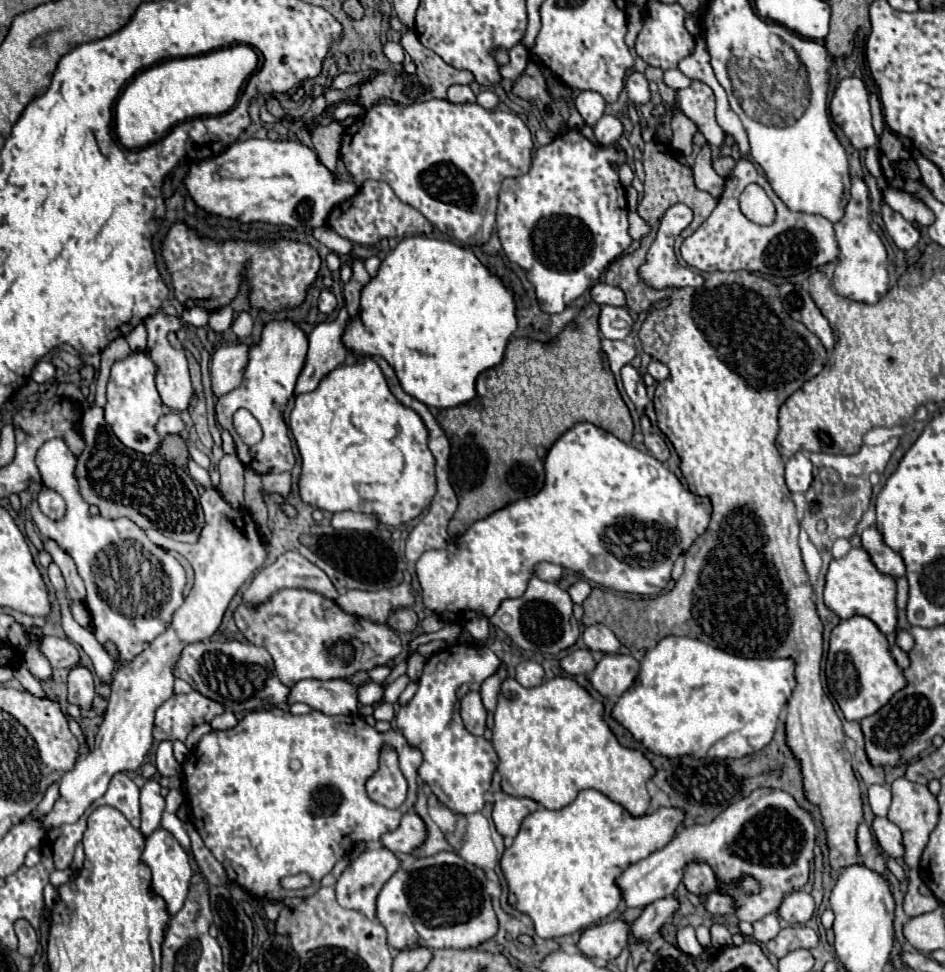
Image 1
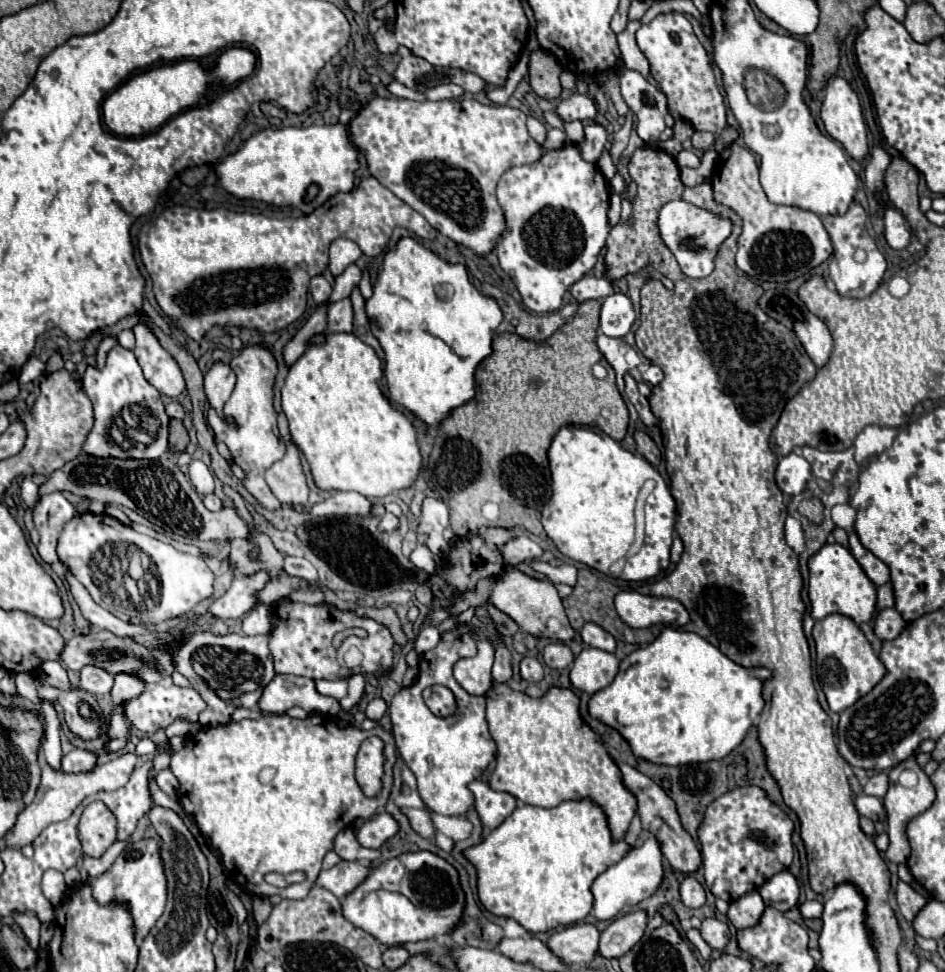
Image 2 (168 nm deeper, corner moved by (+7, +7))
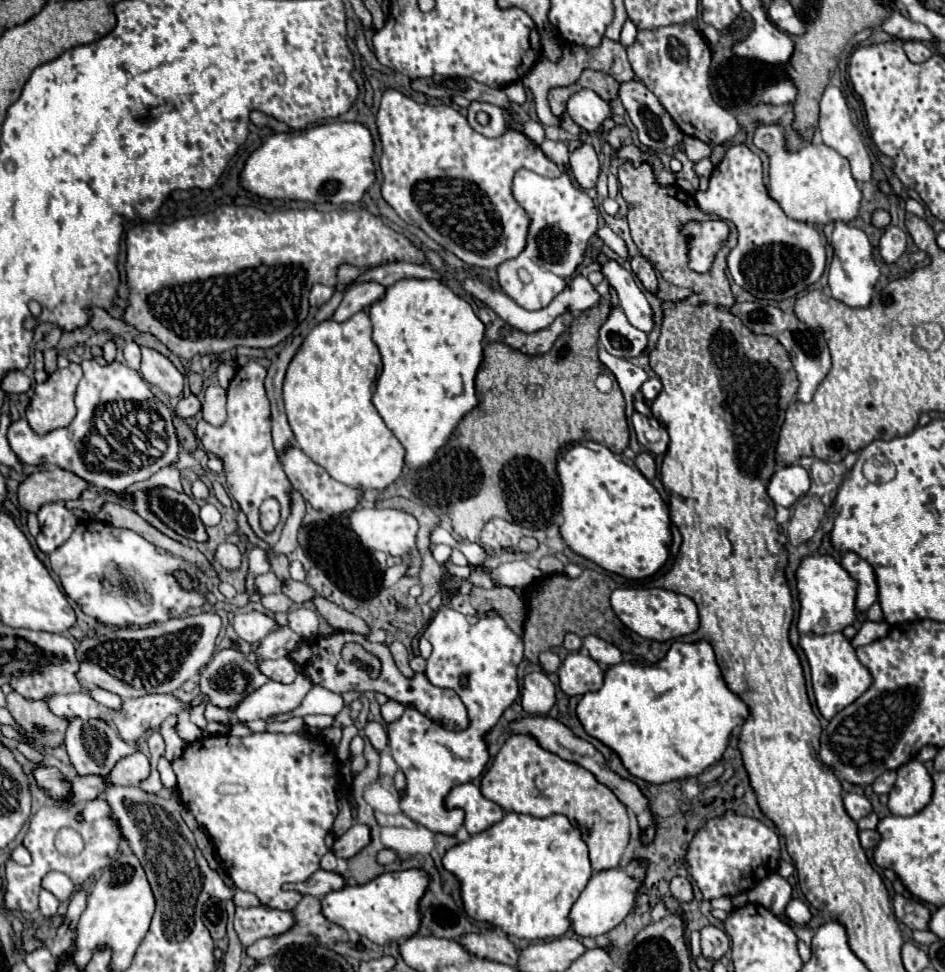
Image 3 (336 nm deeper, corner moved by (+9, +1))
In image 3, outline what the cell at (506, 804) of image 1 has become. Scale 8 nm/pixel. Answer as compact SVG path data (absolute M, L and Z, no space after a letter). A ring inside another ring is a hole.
M471 782L455 786L447 794L445 804L449 808L459 806L465 810L465 828L469 830L471 836L485 832L487 828L491 828L491 824L497 824L505 816L503 808L499 804L487 800L481 794L481 790Z

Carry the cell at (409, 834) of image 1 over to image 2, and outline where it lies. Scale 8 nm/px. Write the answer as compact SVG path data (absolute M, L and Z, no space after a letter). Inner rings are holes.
M377 812L355 832L355 836L365 848L381 848L397 830L397 822L387 812Z

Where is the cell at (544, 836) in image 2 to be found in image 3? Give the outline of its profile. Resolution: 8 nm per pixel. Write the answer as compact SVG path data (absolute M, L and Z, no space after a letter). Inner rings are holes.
M507 812L503 820L493 824L489 830L475 834L471 836L471 840L447 850L447 854L443 856L443 866L459 878L463 906L471 918L495 924L509 936L525 940L563 936L571 928L571 904L575 904L593 874L583 834L579 826L571 824L563 814L535 818L527 814Z

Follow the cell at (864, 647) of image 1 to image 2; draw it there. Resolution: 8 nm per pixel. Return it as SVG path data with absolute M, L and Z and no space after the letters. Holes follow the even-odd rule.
M829 614L827 618L817 620L813 626L813 640L817 650L815 658L817 678L825 692L831 712L841 712L853 706L857 698L869 694L869 690L873 690L873 686L885 676L883 662L873 652L865 634L851 618L845 618L841 614Z

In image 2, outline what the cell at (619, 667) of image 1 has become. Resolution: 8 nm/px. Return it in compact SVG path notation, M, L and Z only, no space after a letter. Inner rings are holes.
M583 648L579 656L575 656L569 672L569 680L575 688L595 694L599 688L609 686L617 674L619 660L615 654L597 650L597 648Z

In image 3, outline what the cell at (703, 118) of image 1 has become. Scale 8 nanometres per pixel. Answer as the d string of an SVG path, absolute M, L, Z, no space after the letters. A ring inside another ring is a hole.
M671 24L657 30L639 30L635 44L627 48L637 78L661 100L675 124L689 136L709 146L723 144L739 130L735 116L721 108L709 90L711 50L691 24Z

